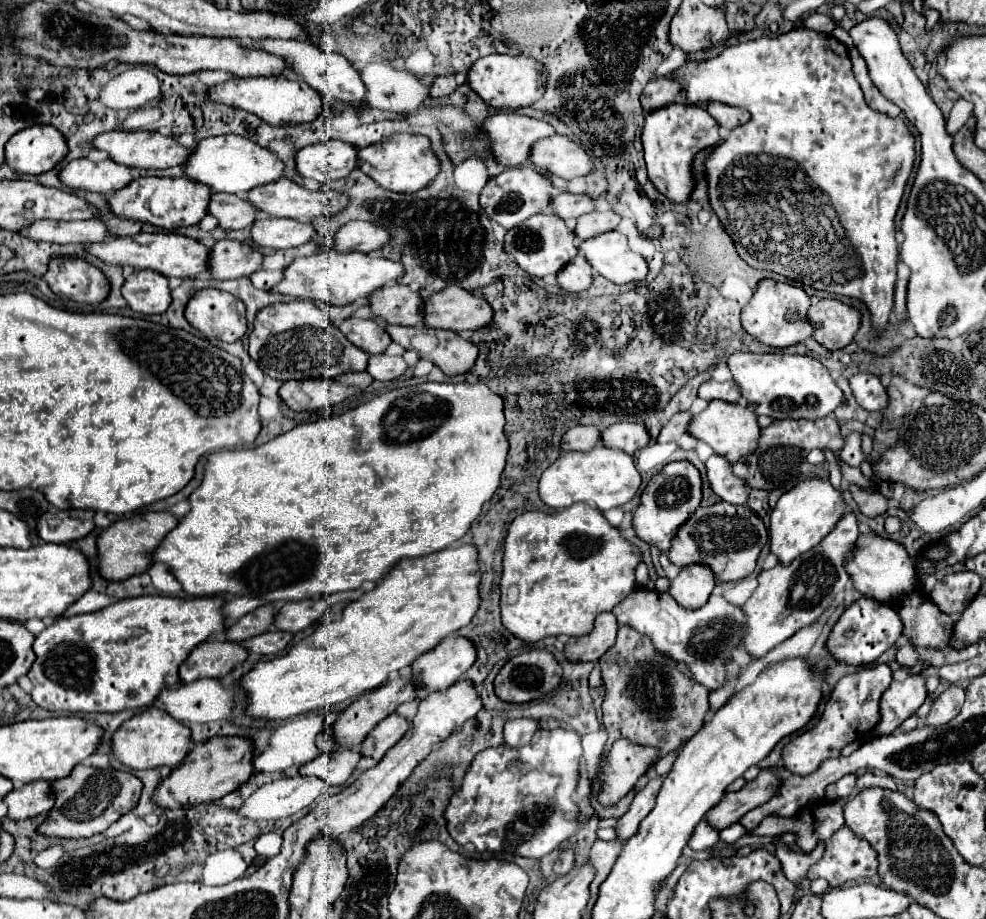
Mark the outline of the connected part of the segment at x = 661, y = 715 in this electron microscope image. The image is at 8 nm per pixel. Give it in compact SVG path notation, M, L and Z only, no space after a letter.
M620 625L616 643L600 657L600 667L606 685L606 697L602 701L602 713L604 713L602 725L608 733L608 741L604 745L602 757L610 751L616 739L628 739L632 745L656 747L660 751L658 757L664 757L672 751L678 751L686 743L686 739L690 739L690 735L694 735L694 731L702 727L706 713L710 711L706 687L680 673L678 663L672 657L660 653L646 635L640 635L628 625Z

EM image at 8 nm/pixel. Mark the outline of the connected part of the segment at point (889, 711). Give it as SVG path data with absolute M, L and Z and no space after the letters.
M920 675L908 677L904 681L892 681L892 685L880 699L880 721L874 727L874 733L878 735L894 733L904 719L918 711L926 697L928 691Z

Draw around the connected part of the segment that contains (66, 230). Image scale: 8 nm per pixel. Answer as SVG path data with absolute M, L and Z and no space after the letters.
M36 219L28 227L18 231L22 237L32 241L48 241L48 243L100 243L102 239L110 239L110 233L104 229L104 223L96 219L86 221L52 221L52 219Z

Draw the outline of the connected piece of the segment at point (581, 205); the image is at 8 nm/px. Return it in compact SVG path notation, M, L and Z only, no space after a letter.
M558 193L550 201L552 213L560 219L578 219L584 213L590 213L594 209L594 203L588 195L576 195L576 193Z

